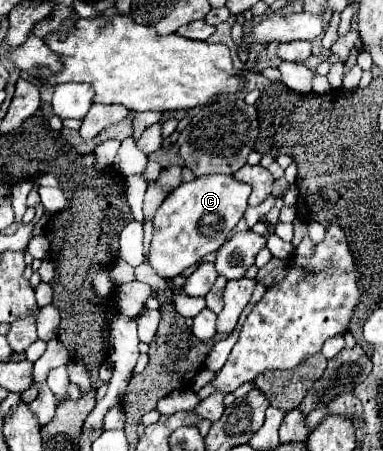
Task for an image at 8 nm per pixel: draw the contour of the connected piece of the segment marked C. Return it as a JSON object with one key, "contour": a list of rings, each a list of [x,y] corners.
{"contour":[[[203,175],[181,183],[171,191],[153,219],[153,239],[149,263],[165,279],[177,277],[183,269],[195,265],[207,253],[217,251],[229,237],[231,229],[245,213],[251,187],[233,175]]]}

